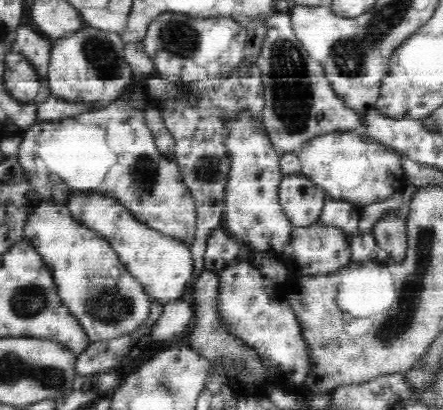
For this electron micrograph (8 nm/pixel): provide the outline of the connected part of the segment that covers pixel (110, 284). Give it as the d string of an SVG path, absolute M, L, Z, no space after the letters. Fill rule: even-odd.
M42 200L25 221L23 239L29 241L42 258L46 257L50 270L54 269L58 295L84 327L90 342L113 340L144 326L150 311L150 297L145 287L122 266L109 241L76 221L65 204ZM114 269L120 271L116 279L112 277ZM96 275L102 275L102 281Z

